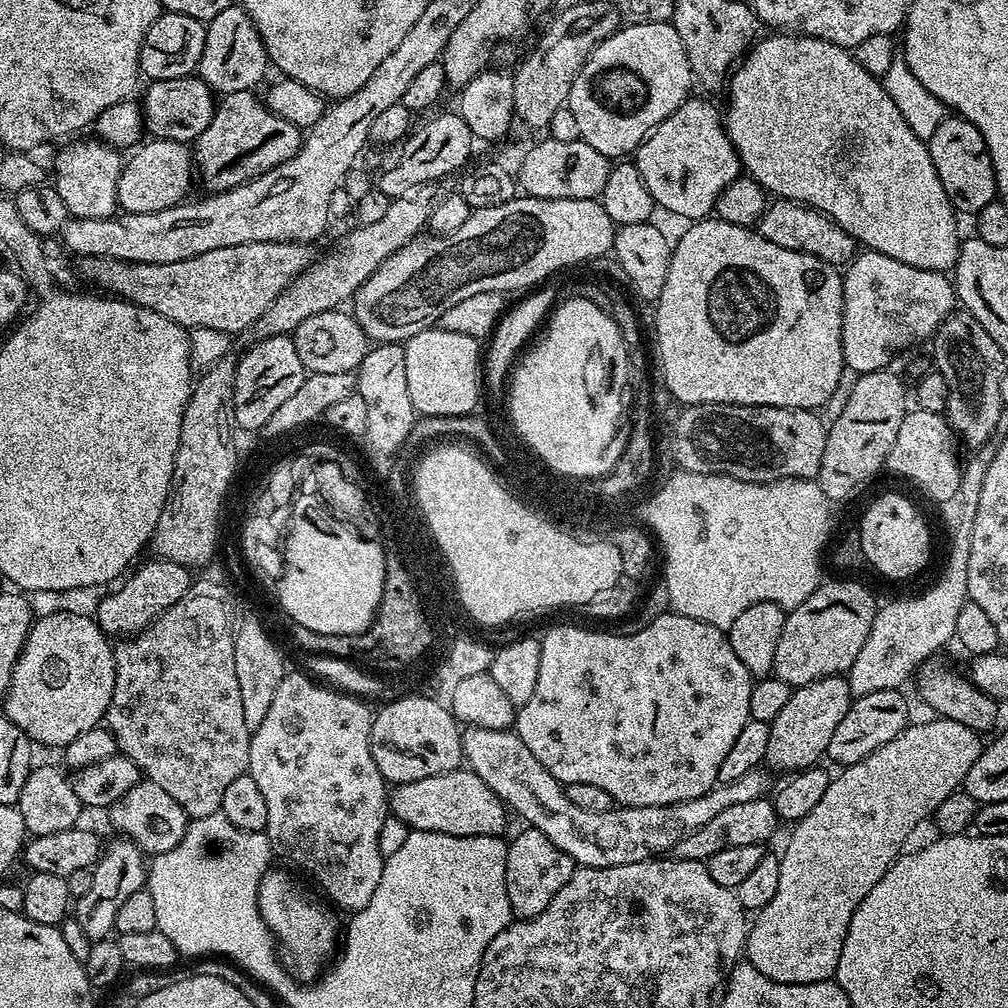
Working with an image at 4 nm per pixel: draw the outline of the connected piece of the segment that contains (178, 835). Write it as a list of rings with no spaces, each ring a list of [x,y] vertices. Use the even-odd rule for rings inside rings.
[[[141,778],[136,785],[130,787],[122,798],[118,798],[107,809],[106,815],[112,819],[121,837],[133,840],[141,852],[149,857],[174,850],[174,846],[182,842],[190,823],[190,817],[182,810],[182,806],[178,806],[178,802],[174,802],[174,798],[170,798],[170,794],[166,794],[158,782],[147,778]]]

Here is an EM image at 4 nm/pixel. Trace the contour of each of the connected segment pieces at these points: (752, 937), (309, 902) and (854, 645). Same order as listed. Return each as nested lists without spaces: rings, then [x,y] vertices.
[[[943,718],[932,719],[934,720],[924,720],[921,724],[909,723],[908,727],[902,729],[897,736],[890,738],[890,742],[886,742],[886,746],[878,746],[878,750],[874,750],[874,754],[866,754],[866,758],[862,758],[862,762],[854,762],[847,765],[843,770],[837,771],[840,773],[837,776],[835,773],[829,779],[826,794],[822,794],[818,806],[814,806],[814,810],[810,810],[810,814],[806,814],[806,818],[795,821],[793,828],[796,829],[793,830],[792,837],[789,838],[784,852],[779,853],[782,874],[778,878],[778,891],[774,893],[774,898],[770,898],[770,902],[766,902],[764,908],[755,913],[748,930],[747,963],[753,964],[758,971],[766,974],[766,978],[783,984],[813,984],[835,977],[838,958],[842,954],[842,942],[846,942],[846,930],[850,930],[850,918],[854,918],[854,910],[858,910],[862,898],[866,898],[866,894],[870,894],[870,890],[874,890],[874,886],[878,886],[882,874],[886,874],[888,867],[901,855],[902,849],[905,847],[903,844],[907,842],[908,835],[927,816],[929,819],[936,813],[938,806],[942,806],[942,802],[946,802],[946,798],[951,792],[957,791],[963,785],[970,766],[974,766],[974,762],[978,762],[982,747],[981,733],[975,732],[969,726],[964,726],[961,722]]]
[[[268,871],[256,891],[256,904],[272,931],[273,941],[278,945],[278,959],[284,969],[297,981],[311,982],[333,963],[342,940],[342,920],[340,924],[335,916],[337,913],[315,891],[312,893],[306,885],[299,884],[291,876],[293,873],[288,872]]]
[[[856,578],[840,579],[844,580],[821,583],[814,594],[806,598],[806,602],[785,615],[771,675],[792,685],[793,689],[827,676],[844,676],[850,671],[870,635],[878,601],[872,597],[866,585],[852,580]]]

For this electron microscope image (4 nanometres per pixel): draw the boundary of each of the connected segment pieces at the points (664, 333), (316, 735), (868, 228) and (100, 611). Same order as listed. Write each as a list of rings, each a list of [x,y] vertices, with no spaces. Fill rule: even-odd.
[[[705,218],[687,225],[688,229],[680,236],[680,241],[675,241],[672,257],[670,258],[670,270],[666,274],[666,286],[662,286],[660,299],[655,301],[656,308],[656,348],[660,351],[660,372],[664,375],[664,384],[668,387],[668,392],[677,400],[677,405],[687,406],[690,404],[745,404],[746,406],[782,406],[783,408],[810,408],[820,410],[820,407],[831,398],[836,392],[836,387],[840,384],[840,379],[846,373],[844,355],[842,354],[842,306],[844,305],[844,278],[838,268],[826,261],[811,256],[808,253],[798,253],[796,250],[788,250],[777,243],[768,242],[760,235],[759,231],[752,228],[734,226],[730,222],[719,218]]]
[[[298,672],[285,673],[262,726],[252,732],[247,775],[254,778],[266,801],[266,835],[273,853],[293,864],[288,865],[293,869],[301,868],[313,876],[320,883],[319,891],[343,910],[352,900],[352,892],[360,888],[360,876],[368,876],[368,870],[360,866],[360,856],[366,858],[368,852],[364,850],[378,846],[382,822],[390,814],[390,788],[374,766],[374,754],[370,754],[373,709],[355,695],[335,691],[322,688]]]
[[[783,30],[777,31],[775,34],[768,34],[763,38],[755,41],[754,47],[735,65],[734,71],[731,73],[730,79],[726,84],[726,93],[728,92],[728,112],[726,108],[726,127],[728,130],[728,137],[730,142],[734,146],[734,150],[738,154],[743,171],[747,175],[752,176],[762,187],[765,192],[771,194],[773,197],[782,200],[795,200],[799,204],[804,204],[807,208],[819,209],[830,219],[841,227],[853,237],[857,245],[863,246],[865,249],[881,252],[886,254],[890,258],[898,258],[898,262],[902,262],[906,266],[914,266],[915,268],[921,268],[927,272],[942,272],[947,273],[949,270],[955,269],[956,259],[960,253],[960,246],[962,243],[962,235],[956,229],[956,219],[958,219],[958,213],[952,203],[952,199],[946,194],[946,190],[942,186],[942,182],[938,178],[938,170],[934,170],[934,162],[930,162],[930,154],[928,153],[928,146],[925,141],[918,138],[918,134],[914,134],[914,130],[910,130],[910,126],[906,126],[906,118],[902,118],[902,114],[898,114],[898,106],[894,106],[894,102],[890,102],[890,94],[886,94],[883,83],[877,77],[871,76],[866,70],[862,70],[862,66],[858,66],[855,55],[849,49],[838,46],[834,42],[829,40],[823,40],[822,38],[814,38],[813,36],[801,36],[799,34],[789,34]]]
[[[159,558],[151,559],[136,573],[133,571],[125,575],[122,580],[124,585],[117,592],[101,598],[100,605],[97,606],[96,612],[94,611],[94,619],[109,637],[124,638],[142,631],[191,590],[194,577],[188,573],[191,571],[185,565]]]

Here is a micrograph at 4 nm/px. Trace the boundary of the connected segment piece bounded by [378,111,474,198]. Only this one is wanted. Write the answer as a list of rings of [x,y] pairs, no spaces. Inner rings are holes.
[[[455,111],[444,112],[418,128],[403,141],[399,149],[400,161],[389,172],[382,173],[378,180],[382,194],[386,194],[389,198],[406,196],[413,188],[419,188],[422,184],[431,184],[433,180],[451,177],[453,175],[451,172],[459,173],[465,167],[463,164],[472,156],[472,144],[474,145],[472,131]]]

